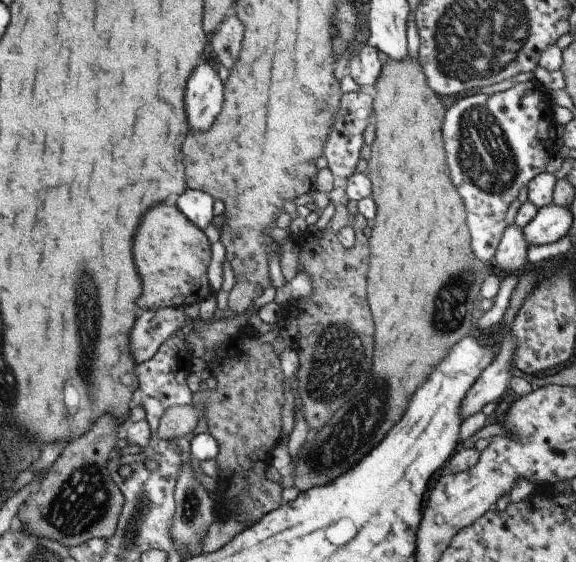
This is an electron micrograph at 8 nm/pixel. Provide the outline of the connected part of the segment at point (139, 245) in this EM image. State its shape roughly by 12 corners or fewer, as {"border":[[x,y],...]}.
{"border":[[173,205],[135,233],[141,309],[212,295],[210,243]]}

